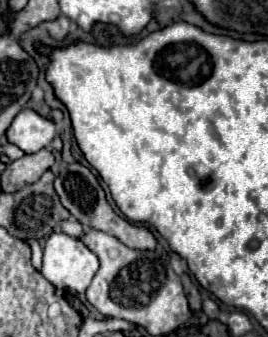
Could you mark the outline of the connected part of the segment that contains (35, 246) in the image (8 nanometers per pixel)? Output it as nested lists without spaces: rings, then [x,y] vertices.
[[[25,240],[32,249],[32,264],[36,270],[40,271],[42,267],[43,250],[37,240]]]

